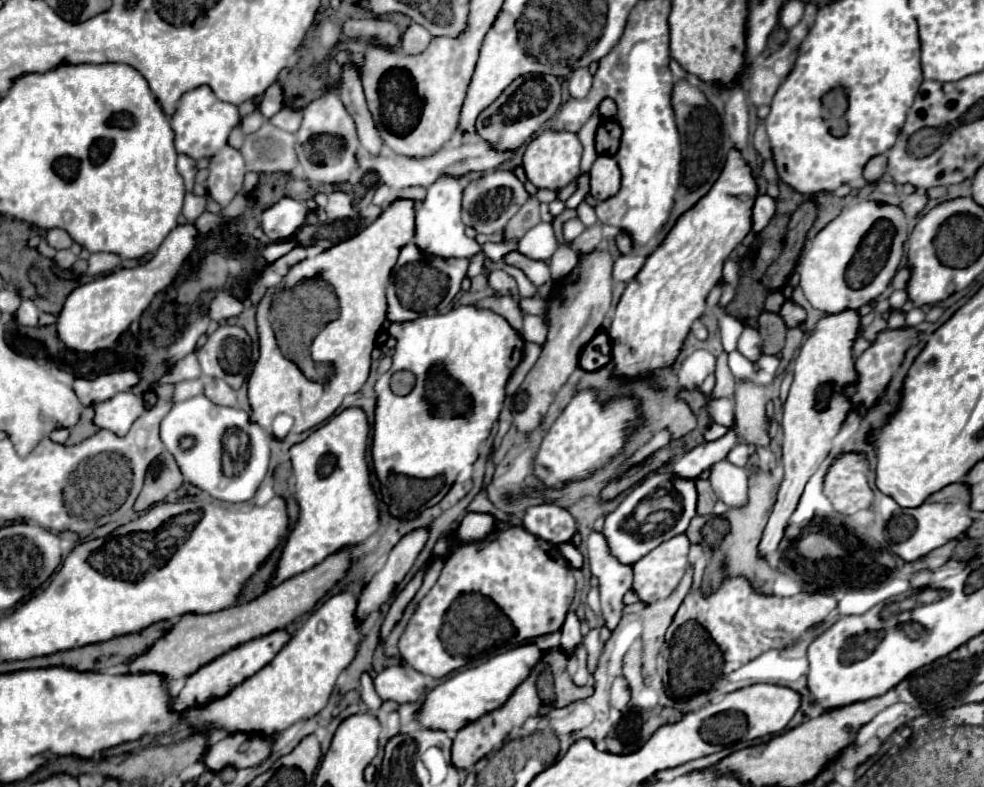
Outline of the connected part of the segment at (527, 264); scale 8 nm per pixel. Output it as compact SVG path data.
M516 250L506 256L506 264L520 268L530 278L530 282L536 284L536 286L540 286L540 284L544 284L544 282L550 280L550 268L548 268L546 262L542 262L542 260L530 260L530 258L522 256Z

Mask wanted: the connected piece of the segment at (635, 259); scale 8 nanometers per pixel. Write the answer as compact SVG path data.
M636 252L618 256L614 260L614 274L612 274L614 280L622 280L622 282L632 280L640 272L640 268L644 266L644 262L646 262L646 258L640 256L640 254L636 254Z

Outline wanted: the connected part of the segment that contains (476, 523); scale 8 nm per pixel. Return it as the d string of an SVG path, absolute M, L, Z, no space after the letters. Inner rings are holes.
M468 512L458 528L458 536L462 542L470 542L470 540L480 540L484 538L488 532L492 532L494 528L494 518L490 514L476 514L476 512Z

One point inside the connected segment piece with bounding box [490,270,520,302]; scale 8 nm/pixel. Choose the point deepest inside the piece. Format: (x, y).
(499, 279)

